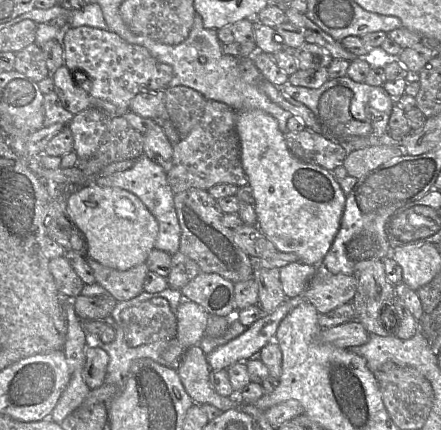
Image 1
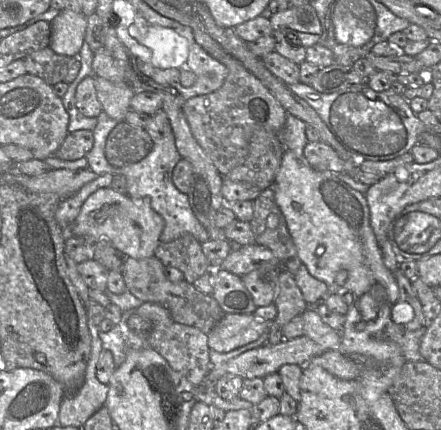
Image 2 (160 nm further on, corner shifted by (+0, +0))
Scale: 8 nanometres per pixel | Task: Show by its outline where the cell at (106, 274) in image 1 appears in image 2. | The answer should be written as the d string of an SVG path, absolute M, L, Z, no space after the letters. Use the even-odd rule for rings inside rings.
M155 256L134 259L127 257L124 261L121 274L124 278L127 291L143 302L152 302L164 306L170 313L174 323L193 326L206 335L224 316L218 302L211 296L198 291L193 284L181 281L171 282L164 275L165 266Z

